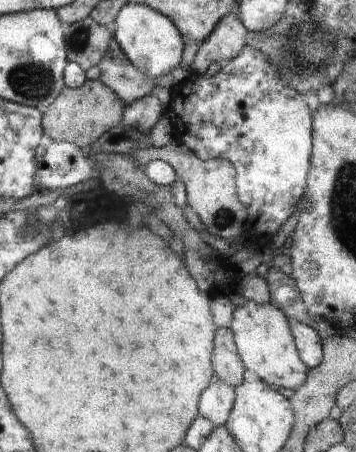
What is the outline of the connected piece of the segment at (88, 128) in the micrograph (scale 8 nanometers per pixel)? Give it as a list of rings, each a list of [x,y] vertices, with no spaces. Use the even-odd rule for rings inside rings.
[[[101,79],[88,80],[80,89],[67,87],[45,113],[45,132],[55,141],[70,141],[91,147],[113,127],[125,121],[127,103]]]

